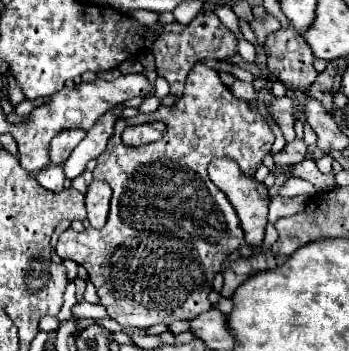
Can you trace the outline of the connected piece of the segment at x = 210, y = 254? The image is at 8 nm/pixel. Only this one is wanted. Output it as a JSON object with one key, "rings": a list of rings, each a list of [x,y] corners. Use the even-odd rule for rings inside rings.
{"rings":[[[198,62],[188,74],[186,88],[178,104],[160,106],[152,114],[138,114],[114,124],[114,134],[108,140],[106,150],[96,158],[98,164],[94,168],[94,178],[100,178],[112,186],[108,222],[100,230],[84,228],[82,232],[76,232],[66,228],[58,236],[56,254],[86,268],[90,282],[96,286],[100,304],[106,308],[110,318],[124,328],[150,328],[154,324],[172,324],[176,320],[196,318],[200,312],[212,308],[208,292],[212,290],[214,274],[220,272],[224,260],[244,244],[244,232],[232,204],[208,178],[208,162],[212,158],[226,156],[236,160],[244,174],[254,176],[272,144],[274,132],[260,112],[248,108],[244,100],[238,100],[222,84],[216,70]],[[144,122],[164,122],[166,134],[152,144],[122,148],[122,130]]]}

